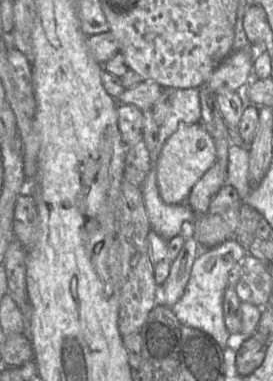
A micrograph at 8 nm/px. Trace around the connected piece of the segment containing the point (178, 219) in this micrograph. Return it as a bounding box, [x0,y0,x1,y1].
[142,167,197,242]

